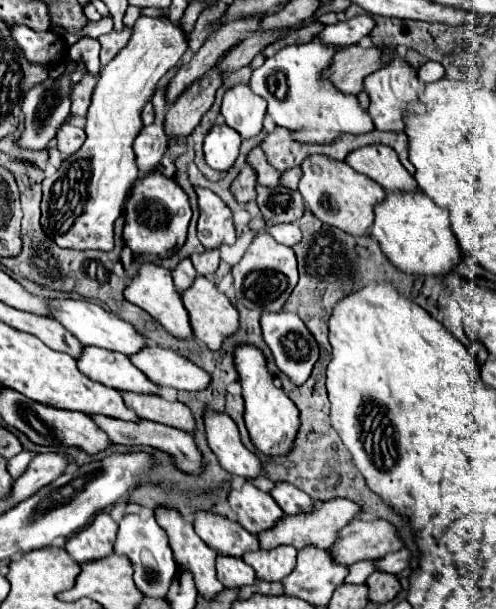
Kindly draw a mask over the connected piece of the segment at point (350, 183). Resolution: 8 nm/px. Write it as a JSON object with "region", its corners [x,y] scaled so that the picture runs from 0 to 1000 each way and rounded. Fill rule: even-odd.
{"region":[[[623,256],[611,266],[603,315],[615,328],[619,345],[627,345],[635,358],[708,388],[740,388],[748,381],[748,368],[756,358],[752,345],[776,325],[776,312],[760,299],[716,282],[704,269],[663,263],[659,256]]]}

